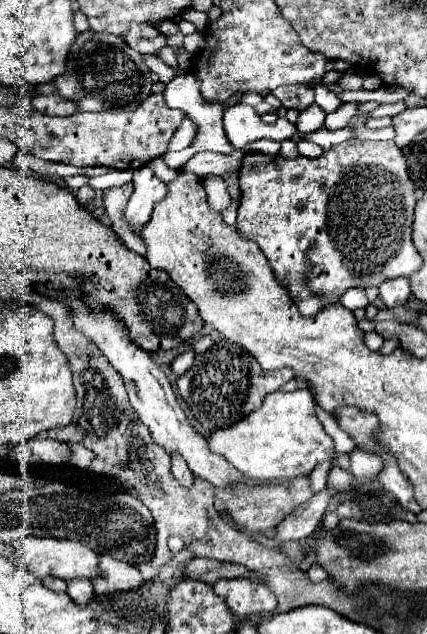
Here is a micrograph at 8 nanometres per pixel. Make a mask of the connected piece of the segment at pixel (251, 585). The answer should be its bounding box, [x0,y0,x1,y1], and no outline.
[213,578,277,616]

